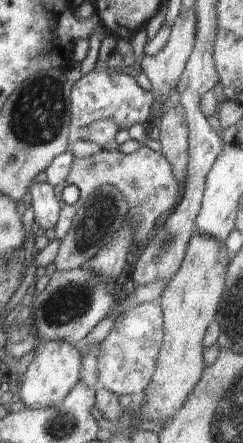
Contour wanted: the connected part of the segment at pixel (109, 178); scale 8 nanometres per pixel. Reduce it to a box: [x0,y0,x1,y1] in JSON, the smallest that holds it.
[55,146,182,249]

